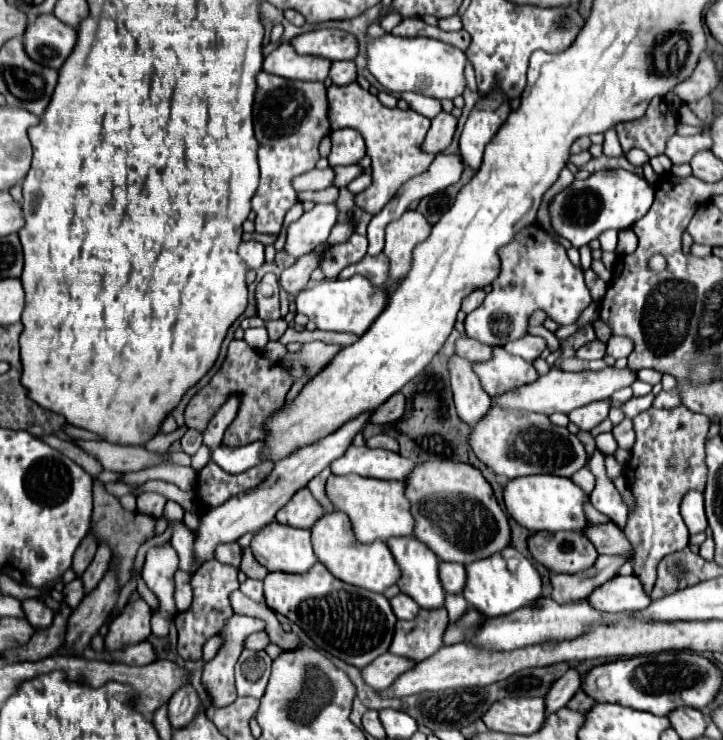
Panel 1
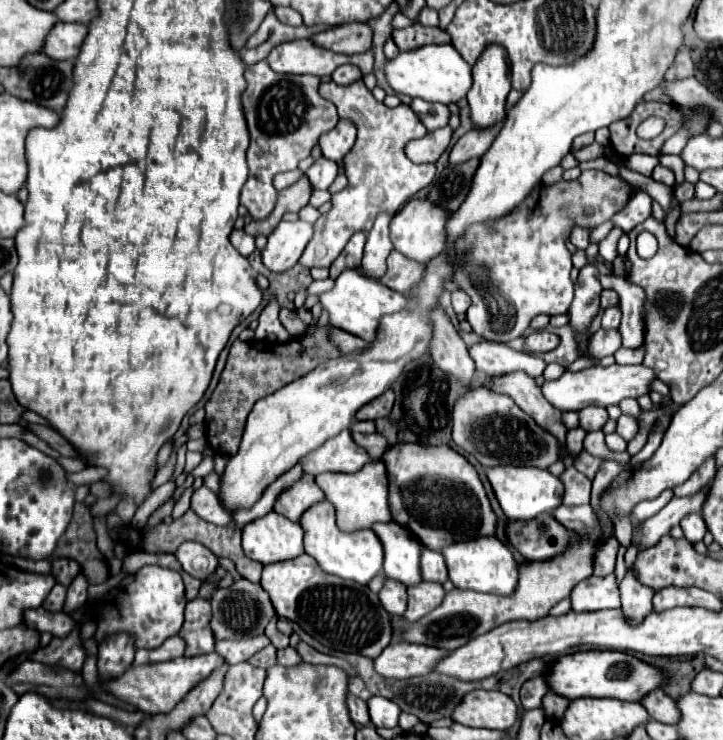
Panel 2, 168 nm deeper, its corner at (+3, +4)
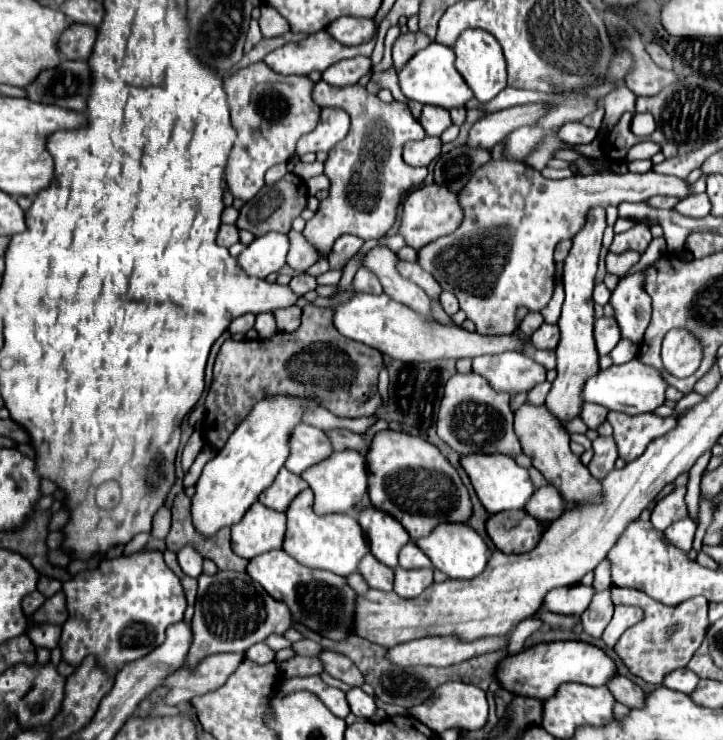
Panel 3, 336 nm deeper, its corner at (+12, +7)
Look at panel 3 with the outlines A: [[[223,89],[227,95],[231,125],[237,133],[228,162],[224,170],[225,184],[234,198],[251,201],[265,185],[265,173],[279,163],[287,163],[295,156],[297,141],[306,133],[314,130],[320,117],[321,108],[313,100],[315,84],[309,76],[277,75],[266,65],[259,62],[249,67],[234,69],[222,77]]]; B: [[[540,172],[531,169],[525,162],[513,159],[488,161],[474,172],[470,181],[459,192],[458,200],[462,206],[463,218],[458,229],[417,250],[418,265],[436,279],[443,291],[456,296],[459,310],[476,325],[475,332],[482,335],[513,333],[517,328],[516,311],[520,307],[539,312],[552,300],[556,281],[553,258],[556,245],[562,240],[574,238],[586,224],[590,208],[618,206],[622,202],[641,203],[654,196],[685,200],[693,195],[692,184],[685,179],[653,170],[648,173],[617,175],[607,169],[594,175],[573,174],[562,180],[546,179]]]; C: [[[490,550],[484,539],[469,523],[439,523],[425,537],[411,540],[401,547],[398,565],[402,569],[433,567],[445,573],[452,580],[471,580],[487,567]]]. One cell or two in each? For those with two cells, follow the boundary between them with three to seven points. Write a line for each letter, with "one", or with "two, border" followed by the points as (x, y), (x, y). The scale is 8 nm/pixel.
A: one
B: one
C: two, border (415, 540), (415, 544), (433, 566)

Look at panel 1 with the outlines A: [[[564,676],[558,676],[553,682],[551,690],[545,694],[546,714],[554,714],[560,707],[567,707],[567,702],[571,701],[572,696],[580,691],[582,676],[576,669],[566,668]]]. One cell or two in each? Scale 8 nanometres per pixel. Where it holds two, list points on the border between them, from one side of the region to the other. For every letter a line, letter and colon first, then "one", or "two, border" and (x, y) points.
A: one

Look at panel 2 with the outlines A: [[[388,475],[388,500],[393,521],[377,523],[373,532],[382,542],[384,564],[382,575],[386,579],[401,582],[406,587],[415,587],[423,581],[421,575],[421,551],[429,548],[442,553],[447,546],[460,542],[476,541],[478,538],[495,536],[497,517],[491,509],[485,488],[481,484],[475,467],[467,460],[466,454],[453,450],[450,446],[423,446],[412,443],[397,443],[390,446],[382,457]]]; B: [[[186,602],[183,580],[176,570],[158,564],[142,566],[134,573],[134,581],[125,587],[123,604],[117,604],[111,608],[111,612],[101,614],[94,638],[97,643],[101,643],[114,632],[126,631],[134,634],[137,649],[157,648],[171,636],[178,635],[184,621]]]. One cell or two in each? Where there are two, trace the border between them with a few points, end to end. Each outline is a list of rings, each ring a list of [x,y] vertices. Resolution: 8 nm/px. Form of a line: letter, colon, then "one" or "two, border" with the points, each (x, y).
A: two, border (393, 521), (407, 527), (423, 546)
B: one

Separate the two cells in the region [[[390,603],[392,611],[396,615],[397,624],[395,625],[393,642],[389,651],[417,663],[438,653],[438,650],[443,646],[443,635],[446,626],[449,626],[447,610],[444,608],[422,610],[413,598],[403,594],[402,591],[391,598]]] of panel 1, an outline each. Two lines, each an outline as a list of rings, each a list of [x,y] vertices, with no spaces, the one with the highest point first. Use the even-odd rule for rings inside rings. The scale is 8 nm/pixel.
[[[402,591],[394,598],[391,598],[390,603],[397,620],[412,620],[422,610],[413,598],[403,594]]]
[[[441,608],[423,609],[412,620],[397,620],[393,642],[390,645],[389,651],[397,654],[397,656],[404,656],[404,658],[414,660],[417,663],[426,658],[431,658],[443,646],[443,635],[446,626],[449,626],[448,619],[447,610]]]

